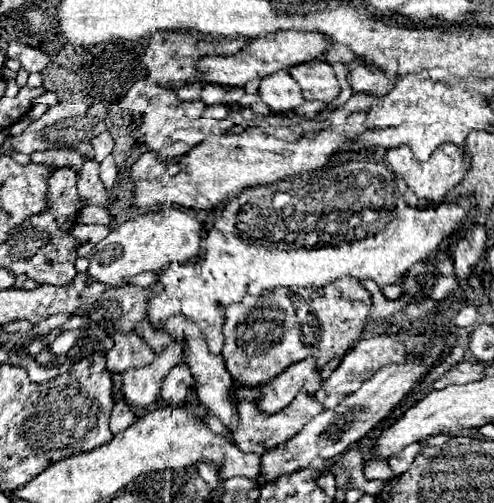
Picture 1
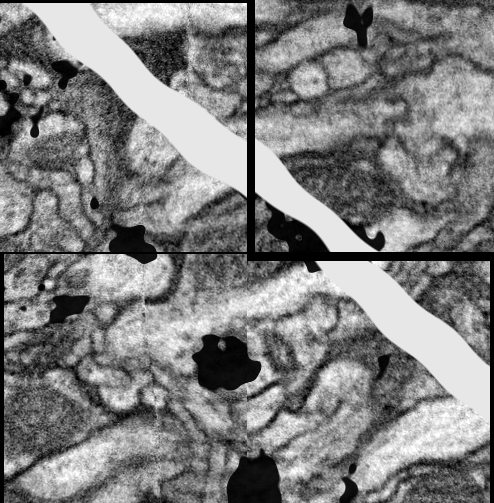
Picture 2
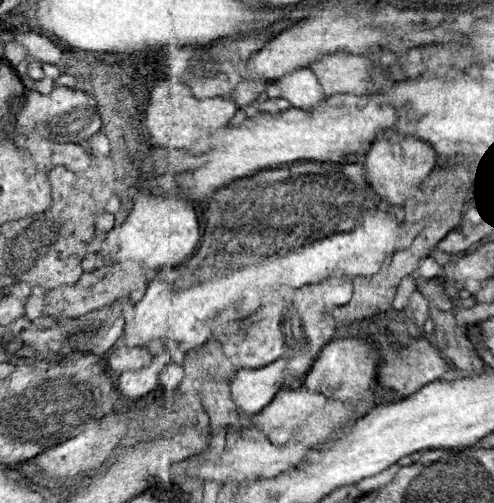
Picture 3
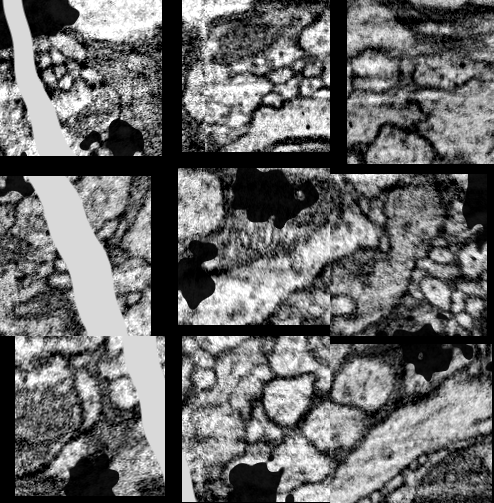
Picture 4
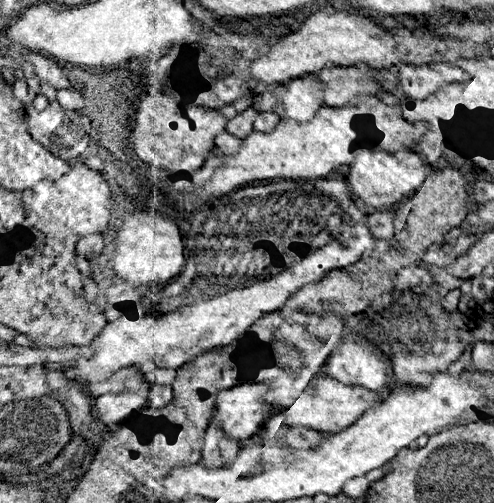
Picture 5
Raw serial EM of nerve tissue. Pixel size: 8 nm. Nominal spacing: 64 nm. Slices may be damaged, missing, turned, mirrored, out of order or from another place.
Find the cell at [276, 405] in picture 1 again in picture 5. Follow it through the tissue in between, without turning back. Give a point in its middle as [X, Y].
[239, 411]

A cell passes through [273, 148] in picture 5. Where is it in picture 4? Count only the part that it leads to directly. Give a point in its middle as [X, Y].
[361, 118]

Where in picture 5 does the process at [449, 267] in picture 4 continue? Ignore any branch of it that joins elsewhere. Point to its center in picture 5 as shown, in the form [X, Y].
[441, 257]

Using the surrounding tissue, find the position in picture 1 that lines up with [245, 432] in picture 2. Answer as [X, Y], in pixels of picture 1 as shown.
[252, 429]

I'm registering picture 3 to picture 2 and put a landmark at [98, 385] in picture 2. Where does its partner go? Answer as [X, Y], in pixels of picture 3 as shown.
[122, 368]

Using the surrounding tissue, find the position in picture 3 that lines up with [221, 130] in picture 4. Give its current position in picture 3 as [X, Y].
[189, 154]

